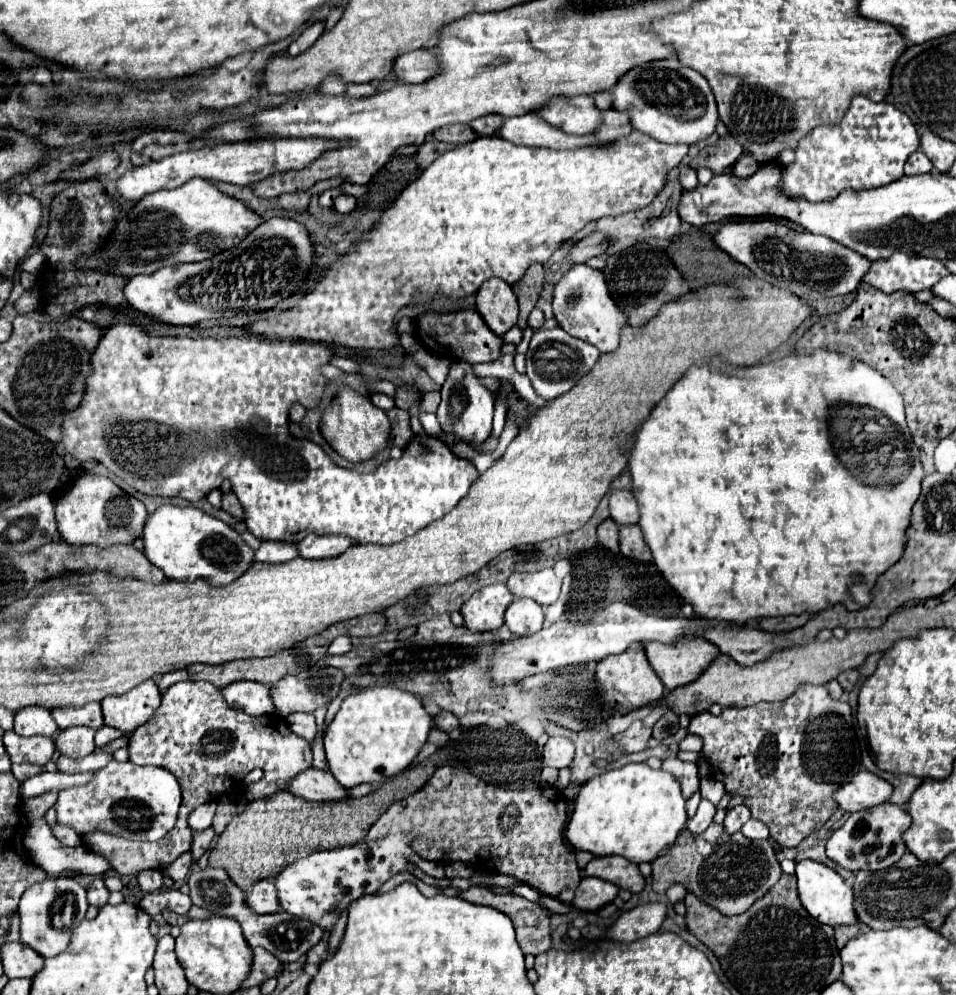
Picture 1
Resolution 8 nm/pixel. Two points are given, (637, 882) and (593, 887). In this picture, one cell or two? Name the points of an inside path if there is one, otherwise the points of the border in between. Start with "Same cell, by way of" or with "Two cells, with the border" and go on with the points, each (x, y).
Two cells, with the border (583, 875), (601, 878), (602, 880), (607, 880), (612, 884), (616, 884), (616, 886), (619, 886), (621, 889)

